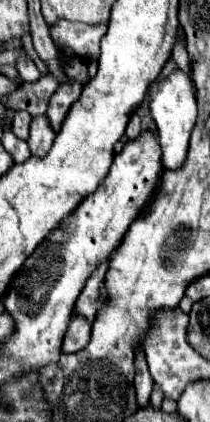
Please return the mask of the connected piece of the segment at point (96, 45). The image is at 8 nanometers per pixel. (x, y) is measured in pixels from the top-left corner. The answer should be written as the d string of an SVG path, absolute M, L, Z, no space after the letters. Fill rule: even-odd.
M60 19L50 25L50 37L58 49L68 49L78 57L100 57L100 39L106 33L106 23L102 25L86 25Z

